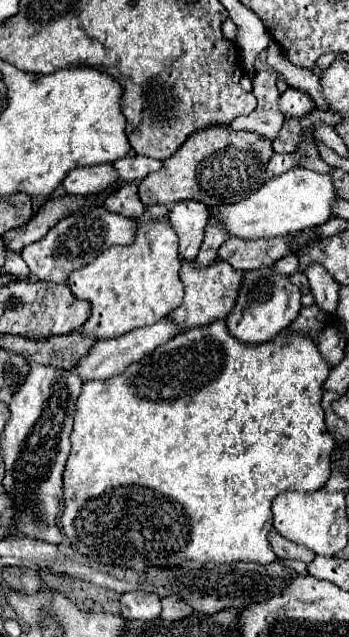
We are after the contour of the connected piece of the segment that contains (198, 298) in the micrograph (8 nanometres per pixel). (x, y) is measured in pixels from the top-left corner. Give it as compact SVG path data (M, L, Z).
M184 261L180 269L180 279L184 283L184 301L174 313L170 313L172 323L176 323L182 331L188 331L194 327L206 327L218 319L226 321L236 303L242 273L234 271L226 261L216 261L206 269L196 269L194 263Z

